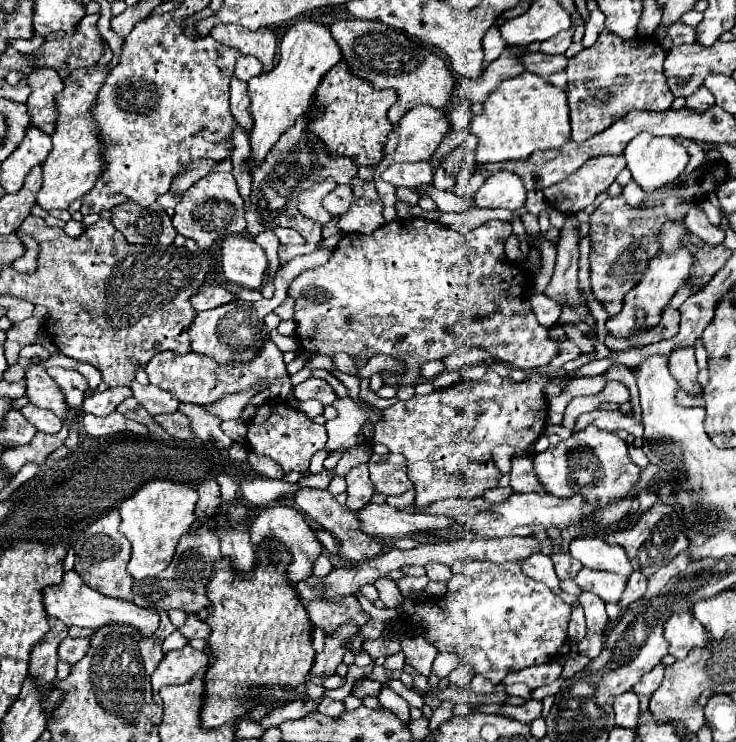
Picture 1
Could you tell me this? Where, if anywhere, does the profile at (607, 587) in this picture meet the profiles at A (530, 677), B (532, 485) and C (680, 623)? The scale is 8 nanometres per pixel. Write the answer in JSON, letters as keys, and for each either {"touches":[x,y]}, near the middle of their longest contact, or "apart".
{"A":"apart","B":"apart","C":"apart"}

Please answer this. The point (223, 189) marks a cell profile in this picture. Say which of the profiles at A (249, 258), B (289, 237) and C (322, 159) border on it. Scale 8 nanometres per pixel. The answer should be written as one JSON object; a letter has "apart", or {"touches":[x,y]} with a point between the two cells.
{"A":{"touches":[230,234]},"B":"apart","C":{"touches":[245,222]}}

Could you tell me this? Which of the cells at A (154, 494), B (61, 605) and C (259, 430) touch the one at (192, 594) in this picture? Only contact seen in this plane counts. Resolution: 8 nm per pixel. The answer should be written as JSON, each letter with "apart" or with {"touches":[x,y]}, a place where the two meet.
{"A":{"touches":[168,564]},"B":{"touches":[143,607]},"C":"apart"}

